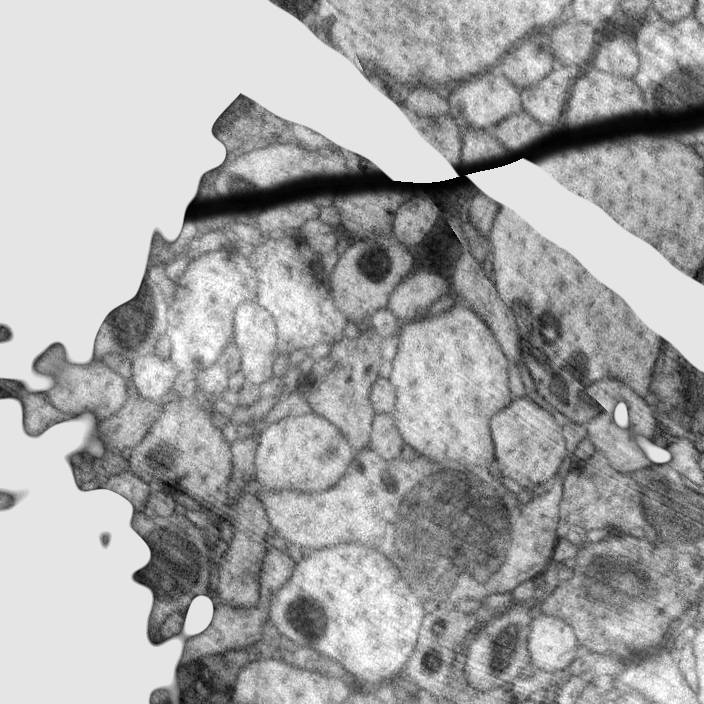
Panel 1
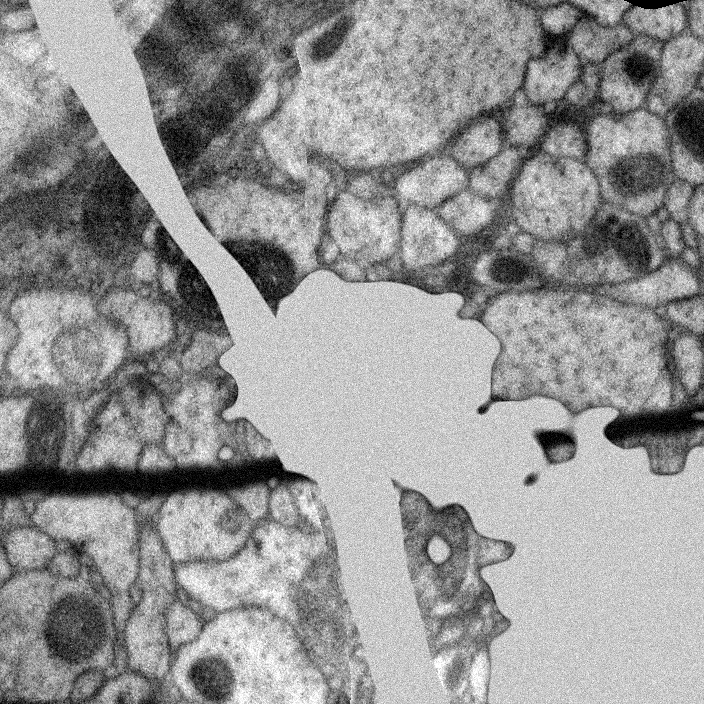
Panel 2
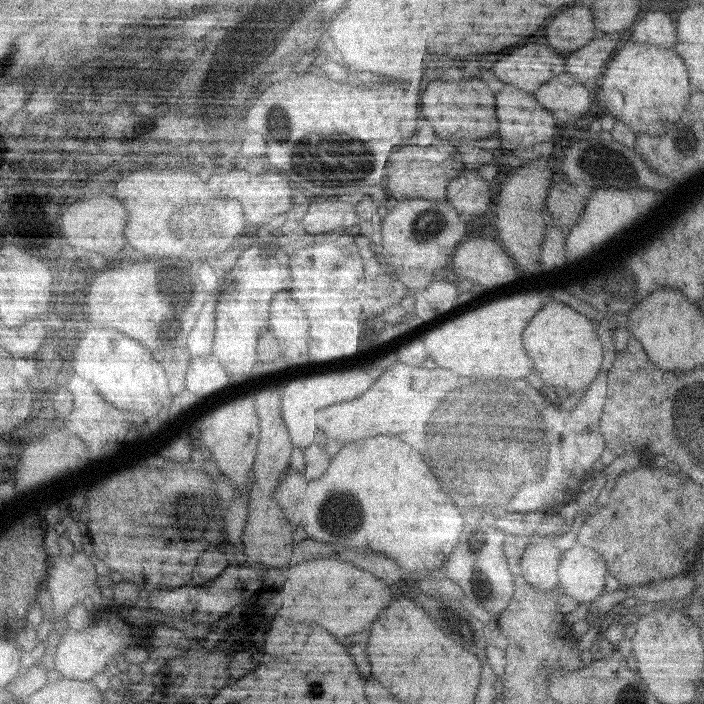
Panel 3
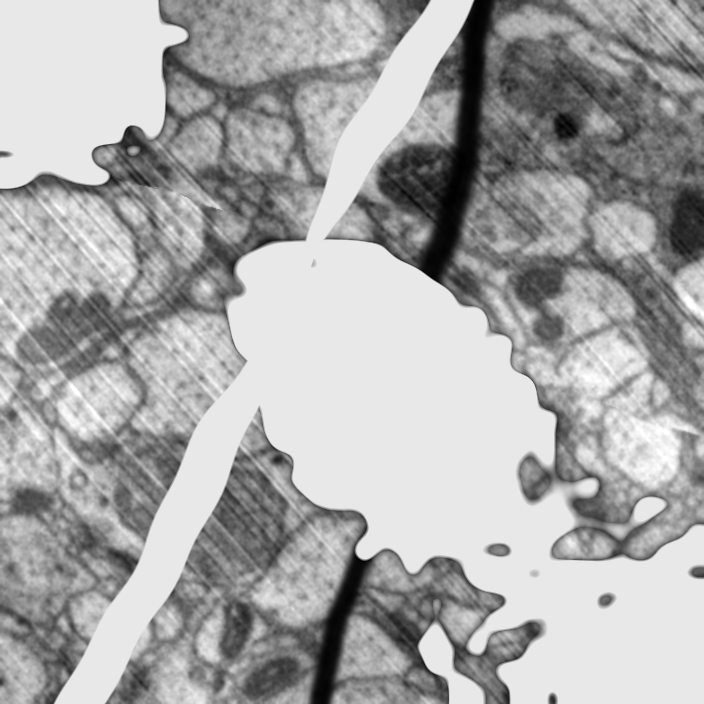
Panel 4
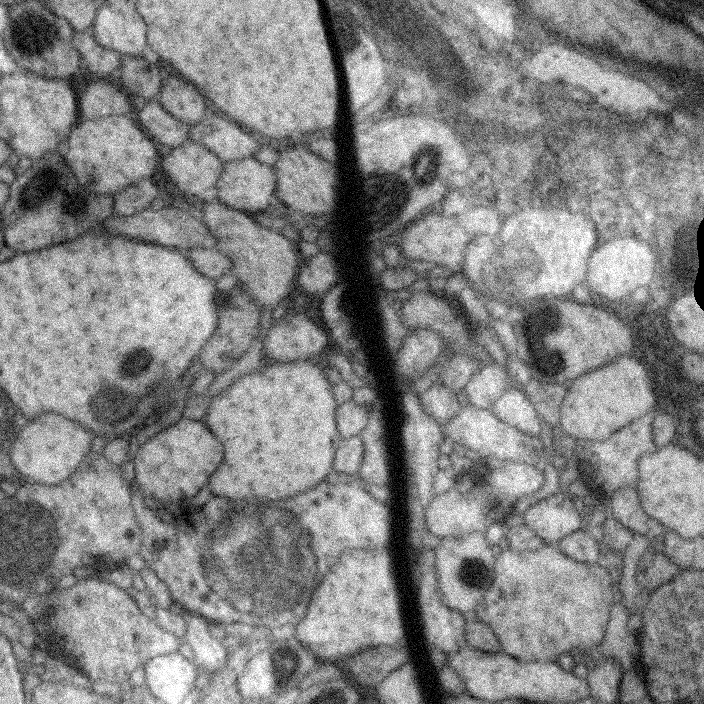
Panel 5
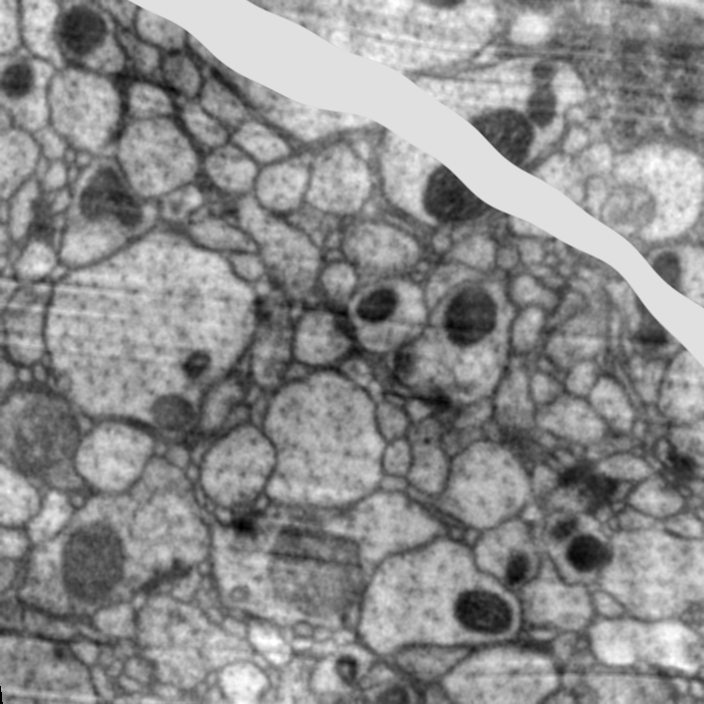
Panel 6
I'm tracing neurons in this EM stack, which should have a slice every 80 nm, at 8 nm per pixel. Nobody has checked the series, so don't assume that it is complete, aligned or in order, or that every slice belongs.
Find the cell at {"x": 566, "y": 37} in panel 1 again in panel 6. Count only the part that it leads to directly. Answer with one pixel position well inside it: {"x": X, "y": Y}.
{"x": 183, "y": 76}

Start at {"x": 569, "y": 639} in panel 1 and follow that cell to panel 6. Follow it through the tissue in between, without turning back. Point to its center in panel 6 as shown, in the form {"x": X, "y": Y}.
{"x": 243, "y": 682}

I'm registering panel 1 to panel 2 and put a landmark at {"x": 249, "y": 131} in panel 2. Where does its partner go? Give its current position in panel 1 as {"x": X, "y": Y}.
{"x": 319, "y": 26}

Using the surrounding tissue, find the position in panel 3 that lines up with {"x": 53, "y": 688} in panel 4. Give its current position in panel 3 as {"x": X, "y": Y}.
{"x": 619, "y": 652}

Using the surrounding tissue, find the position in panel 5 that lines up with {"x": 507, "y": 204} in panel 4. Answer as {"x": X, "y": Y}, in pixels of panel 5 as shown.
{"x": 514, "y": 248}

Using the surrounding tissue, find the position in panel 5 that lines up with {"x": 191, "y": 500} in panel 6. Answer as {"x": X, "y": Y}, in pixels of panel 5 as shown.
{"x": 124, "y": 493}

